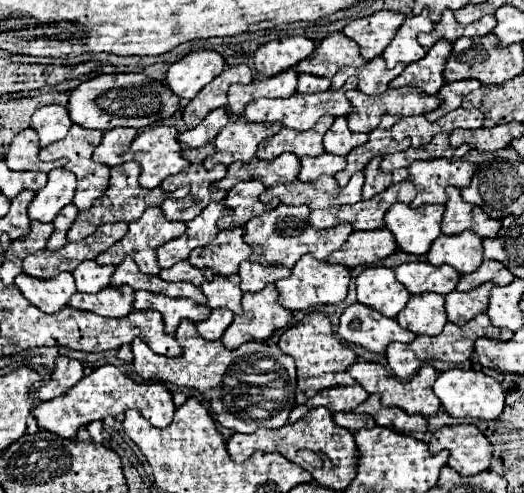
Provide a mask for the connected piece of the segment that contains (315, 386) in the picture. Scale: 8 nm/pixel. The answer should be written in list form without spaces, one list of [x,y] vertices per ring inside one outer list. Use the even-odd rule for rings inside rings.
[[[311,312],[301,322],[285,330],[279,338],[279,348],[293,356],[297,364],[297,404],[305,404],[325,388],[355,384],[355,380],[347,374],[347,368],[357,360],[357,354],[339,340],[339,336],[331,330],[331,320],[323,312]]]

